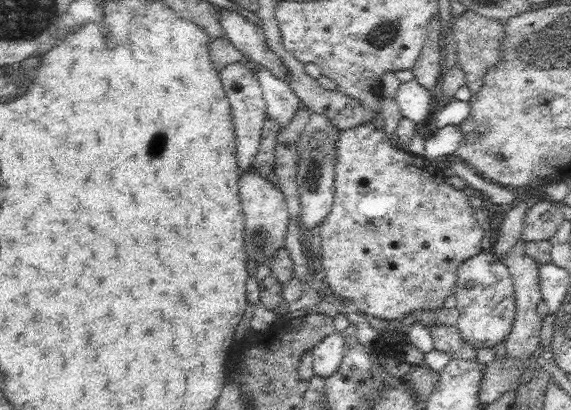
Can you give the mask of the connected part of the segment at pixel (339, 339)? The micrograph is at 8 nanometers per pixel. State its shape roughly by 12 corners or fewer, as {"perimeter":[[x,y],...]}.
{"perimeter":[[334,331],[310,352],[314,375],[327,379],[339,369],[345,351]]}

